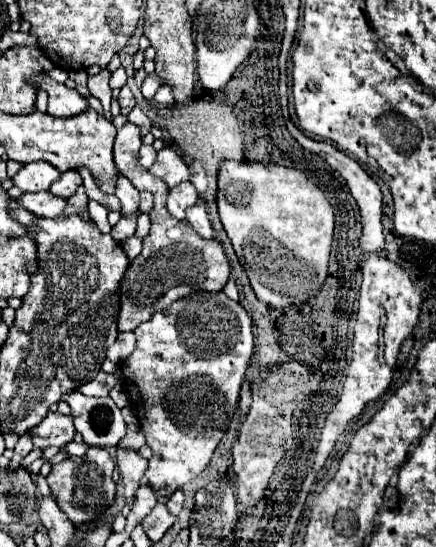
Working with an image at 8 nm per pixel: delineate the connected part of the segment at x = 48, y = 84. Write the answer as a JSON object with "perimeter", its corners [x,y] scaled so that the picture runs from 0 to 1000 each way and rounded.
{"perimeter":[[[87,133],[64,144],[69,155],[78,155],[83,166],[110,170],[110,207],[124,214],[165,214],[202,199],[202,185],[183,177],[174,163],[156,163],[142,152],[128,152],[106,133]]]}

